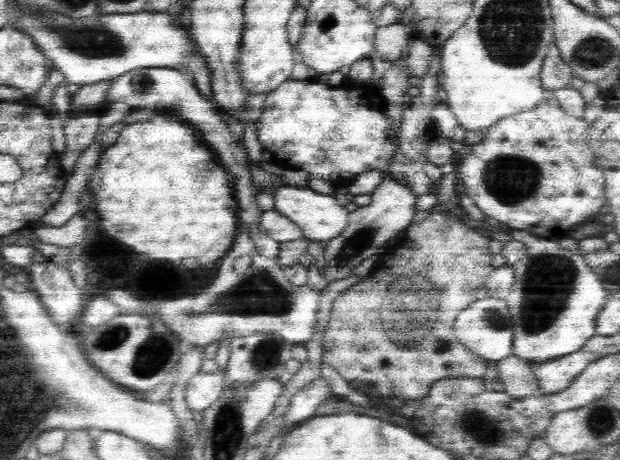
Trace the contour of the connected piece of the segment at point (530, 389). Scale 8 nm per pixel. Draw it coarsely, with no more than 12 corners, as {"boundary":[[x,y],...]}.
{"boundary":[[508,356],[492,367],[504,391],[522,399],[540,393],[529,362]]}

